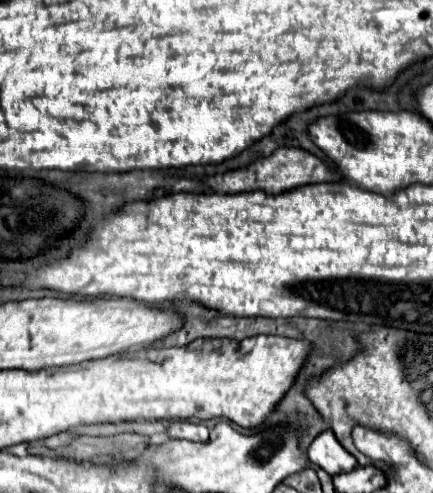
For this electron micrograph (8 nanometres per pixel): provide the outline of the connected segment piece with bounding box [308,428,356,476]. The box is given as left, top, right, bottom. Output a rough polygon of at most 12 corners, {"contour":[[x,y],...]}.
{"contour":[[330,428],[314,438],[308,456],[330,476],[356,468]]}

